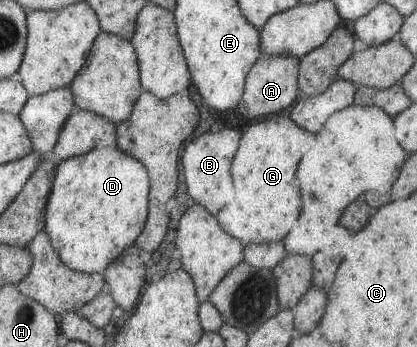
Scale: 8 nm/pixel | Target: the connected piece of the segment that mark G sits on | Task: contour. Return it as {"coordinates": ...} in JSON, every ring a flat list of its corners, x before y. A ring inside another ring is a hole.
{"coordinates":[[283,114,249,124,239,139,230,164,234,198,214,216,221,230,239,240,243,246,281,242,287,230,295,226,295,218,299,218,299,184,295,182,295,174,299,174,299,158,303,158,303,150,307,150,311,142,315,142,315,133,307,132]]}

